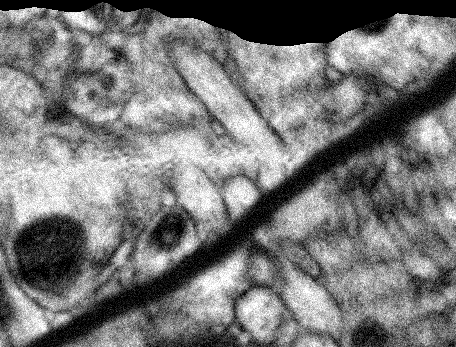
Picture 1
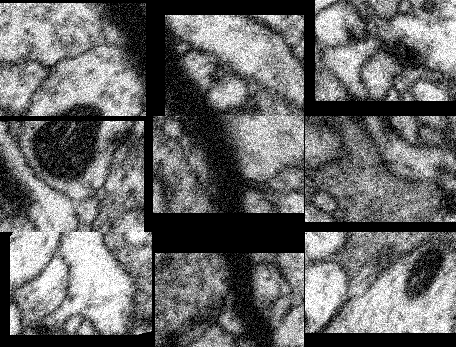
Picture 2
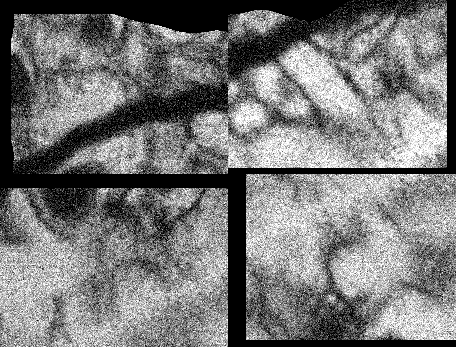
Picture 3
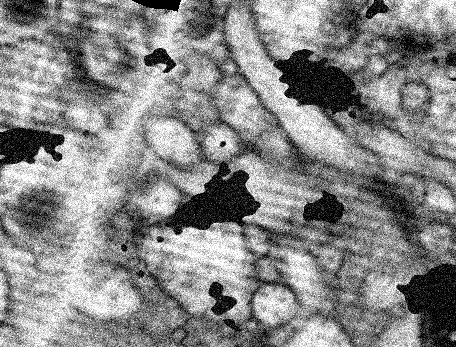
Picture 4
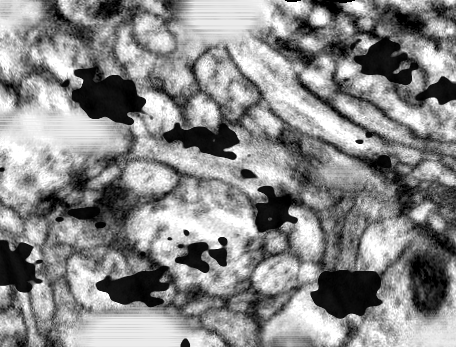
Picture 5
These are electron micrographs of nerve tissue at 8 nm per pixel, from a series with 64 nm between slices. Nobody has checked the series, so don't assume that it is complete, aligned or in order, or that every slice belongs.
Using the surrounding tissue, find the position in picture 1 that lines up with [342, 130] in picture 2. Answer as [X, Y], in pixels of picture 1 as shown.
[335, 198]

